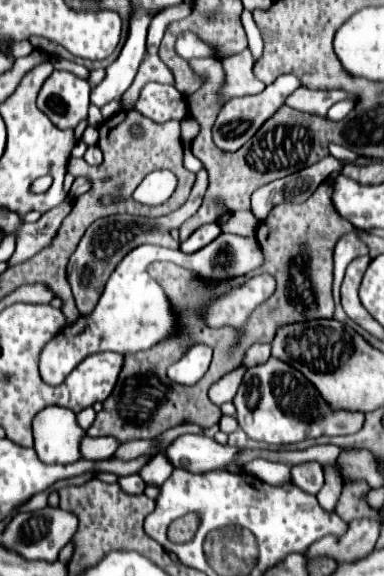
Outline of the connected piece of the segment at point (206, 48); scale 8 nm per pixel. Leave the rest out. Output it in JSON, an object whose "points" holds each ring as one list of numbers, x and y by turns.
{"points":[[183,31,183,33,177,37,177,41,175,41,175,51,177,51,177,55,181,55,185,61,189,61,189,59,201,59,201,57,211,57,211,59,215,59,215,55,217,55,213,45,201,41,201,39,199,39,195,33,191,33,191,31]]}

